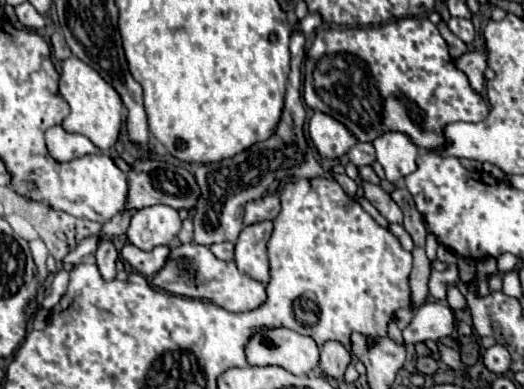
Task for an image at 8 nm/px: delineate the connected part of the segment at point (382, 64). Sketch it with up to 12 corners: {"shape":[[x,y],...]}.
{"shape":[[428,18],[320,28],[304,102],[444,150],[488,104]]}

